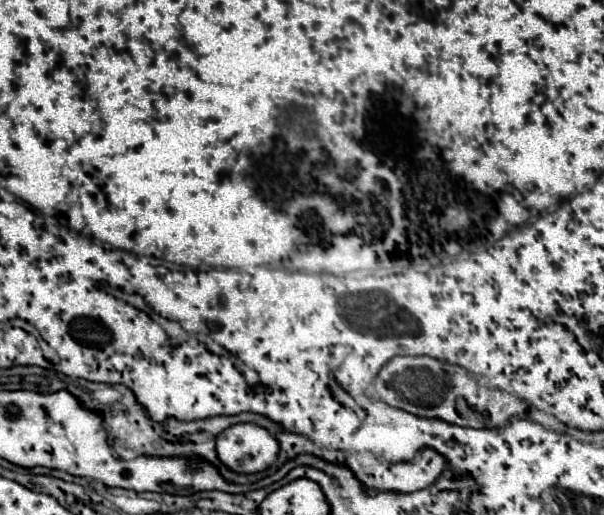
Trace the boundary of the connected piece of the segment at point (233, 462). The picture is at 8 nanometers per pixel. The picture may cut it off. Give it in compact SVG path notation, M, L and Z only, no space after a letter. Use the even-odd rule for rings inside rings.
M241 423L225 429L215 439L219 461L235 473L259 473L273 465L279 447L269 431L263 427Z

